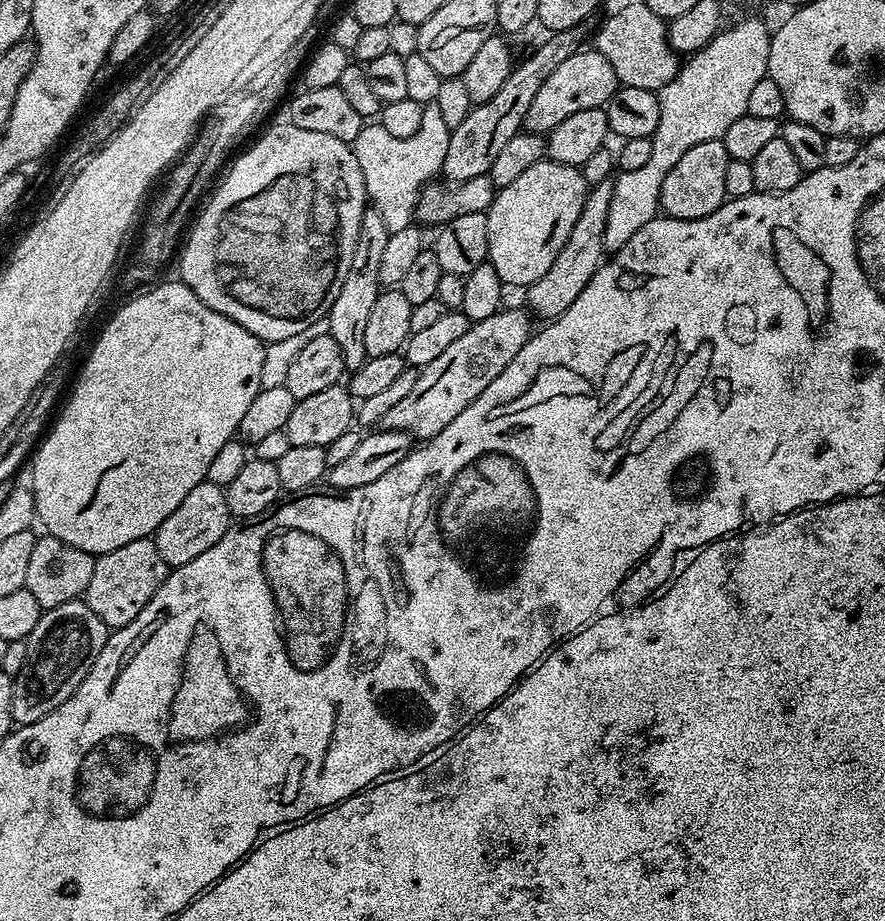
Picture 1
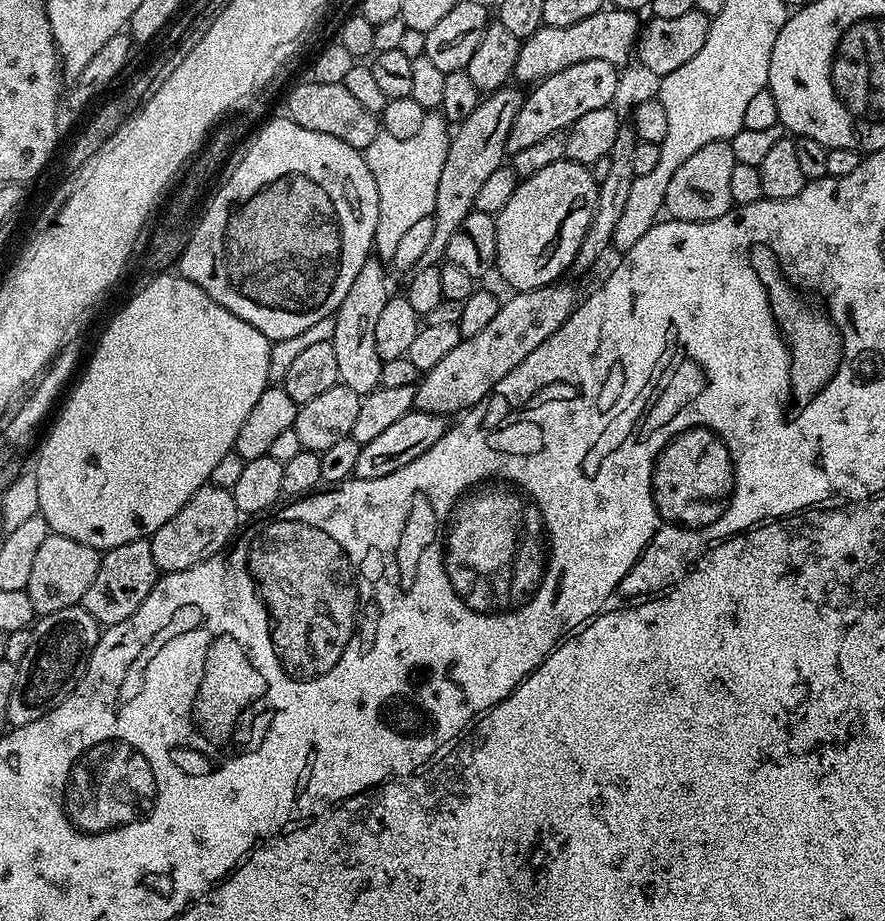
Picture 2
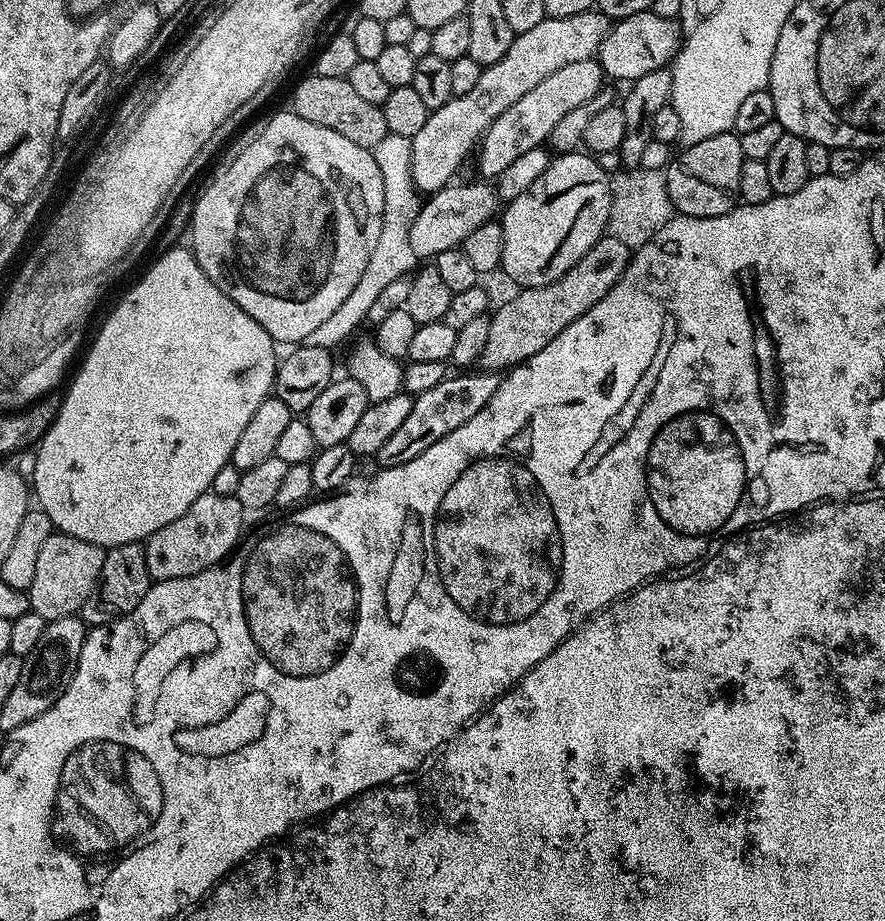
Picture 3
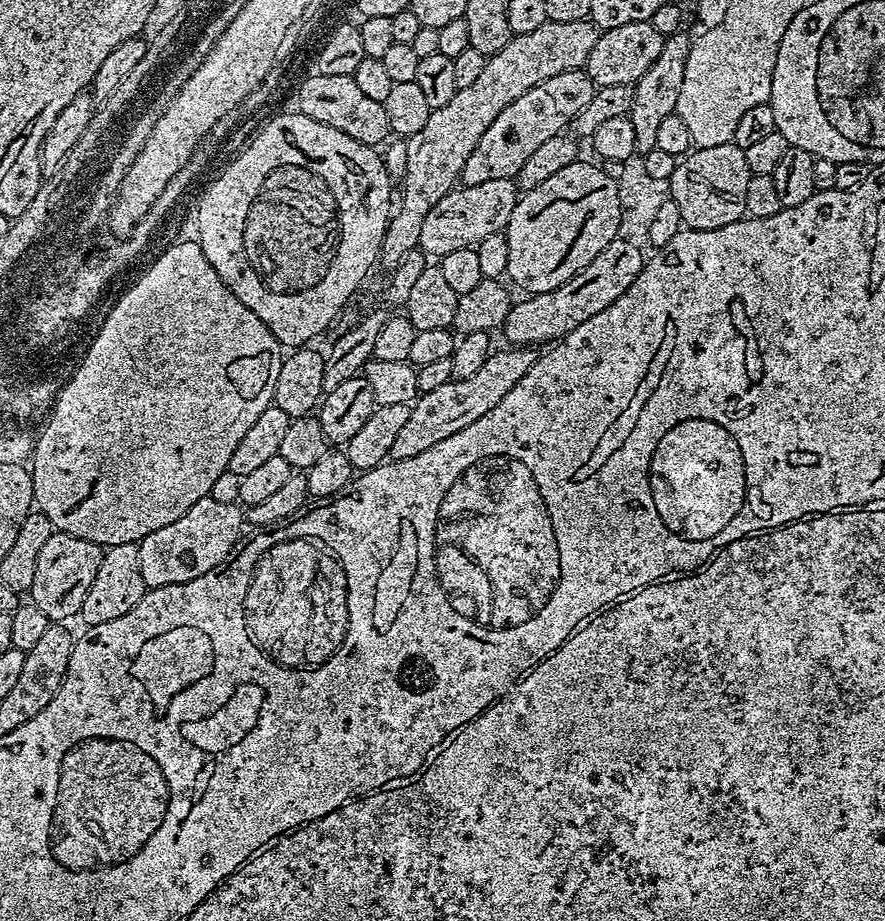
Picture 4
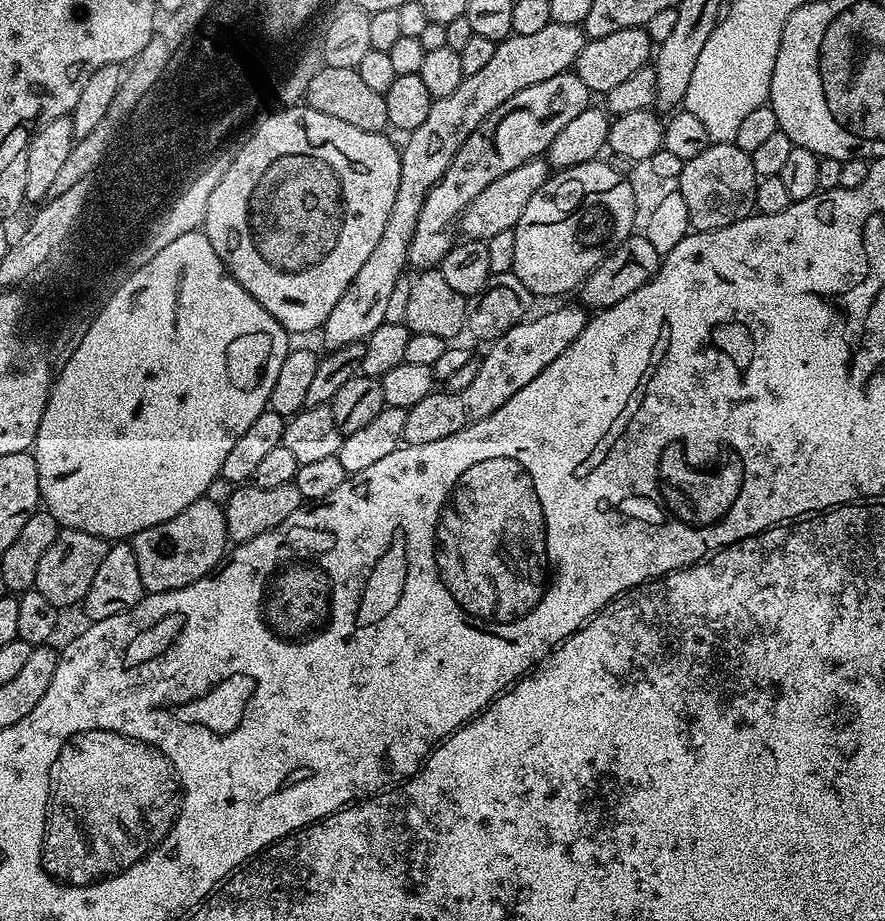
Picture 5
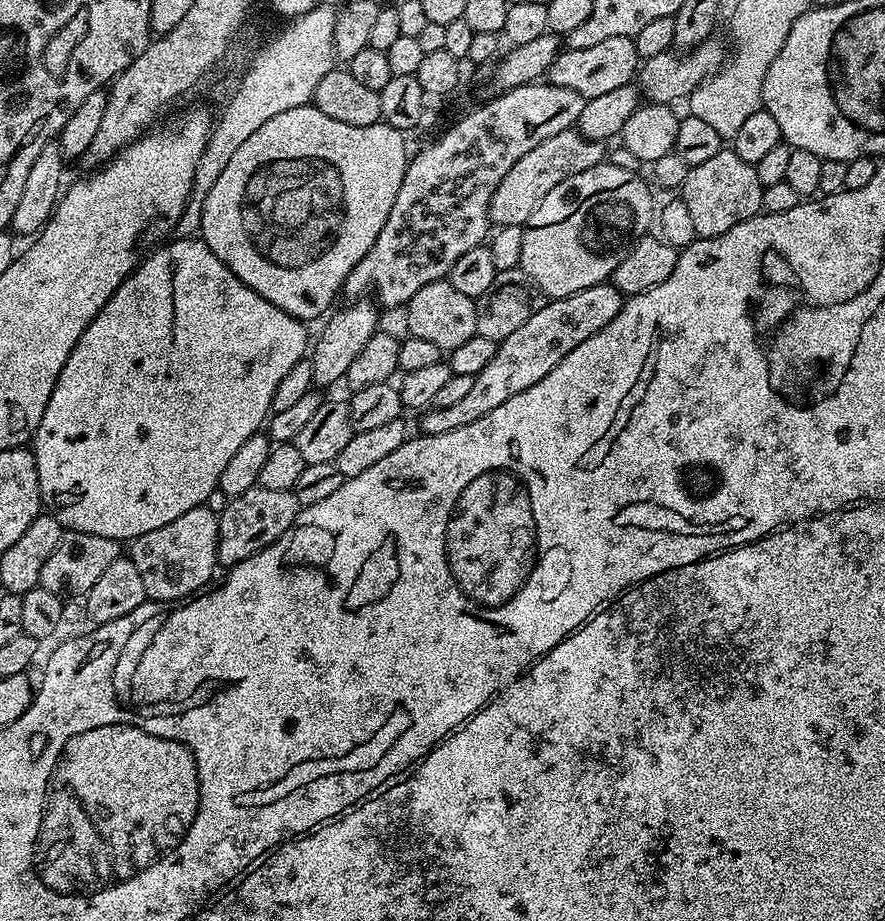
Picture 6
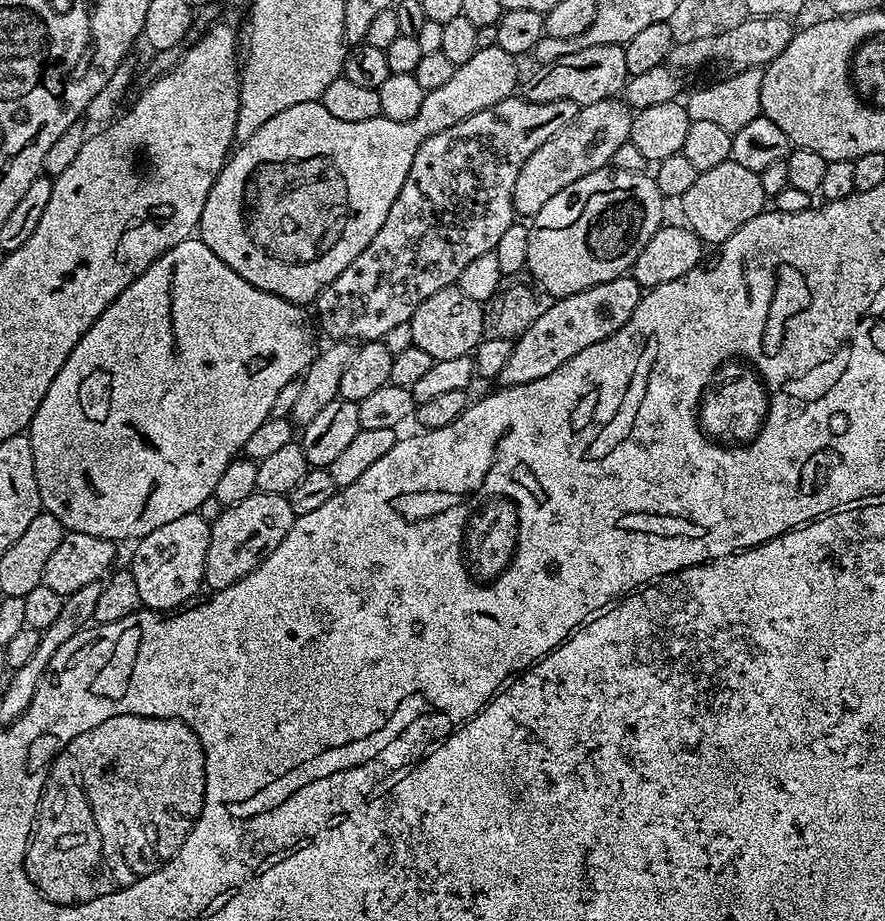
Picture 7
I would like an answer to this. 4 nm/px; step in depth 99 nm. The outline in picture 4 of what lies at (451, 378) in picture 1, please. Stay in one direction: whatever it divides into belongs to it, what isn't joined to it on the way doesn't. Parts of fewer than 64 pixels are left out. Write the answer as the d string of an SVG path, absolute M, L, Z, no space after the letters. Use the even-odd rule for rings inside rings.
M612 240L590 266L578 270L578 274L562 282L562 286L520 298L524 300L517 299L504 320L502 335L508 339L505 341L512 346L547 345L568 336L570 330L582 326L582 322L594 318L594 314L602 314L602 310L606 310L610 302L618 302L618 298L630 290L630 282L638 278L646 259L646 252L640 248L643 247L635 240Z

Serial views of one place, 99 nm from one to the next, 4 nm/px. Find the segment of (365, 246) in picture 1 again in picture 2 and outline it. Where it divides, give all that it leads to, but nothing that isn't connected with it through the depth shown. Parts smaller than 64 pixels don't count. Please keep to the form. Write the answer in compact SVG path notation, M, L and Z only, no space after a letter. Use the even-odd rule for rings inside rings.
M369 258L358 270L350 290L346 290L346 298L336 307L332 345L338 361L340 383L350 386L362 398L380 387L380 375L384 361L380 359L374 346L374 329L378 326L378 317L382 314L382 306L386 306L390 289L384 285L385 265L379 259Z

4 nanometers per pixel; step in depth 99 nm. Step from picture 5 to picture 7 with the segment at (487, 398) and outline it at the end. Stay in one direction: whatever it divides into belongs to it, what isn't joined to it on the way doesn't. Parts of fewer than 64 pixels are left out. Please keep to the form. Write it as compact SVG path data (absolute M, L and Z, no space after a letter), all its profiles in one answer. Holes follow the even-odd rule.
M625 274L578 294L553 299L550 310L546 310L546 314L542 314L542 318L538 318L530 330L516 337L510 358L500 371L499 383L509 388L546 378L546 374L554 374L558 366L574 358L574 354L582 354L586 346L594 346L594 342L602 342L610 338L610 334L622 330L622 326L630 322L630 314L638 310L641 295L640 283Z

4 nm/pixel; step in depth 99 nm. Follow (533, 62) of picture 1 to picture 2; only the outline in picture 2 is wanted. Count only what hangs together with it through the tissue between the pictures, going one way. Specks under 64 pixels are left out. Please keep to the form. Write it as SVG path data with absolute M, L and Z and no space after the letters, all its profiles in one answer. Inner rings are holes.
M505 86L499 88L497 92L487 93L474 110L474 114L470 114L470 118L463 120L455 129L438 181L432 215L435 222L434 233L415 269L425 269L430 265L439 265L443 261L451 235L461 225L462 219L466 218L466 214L475 207L478 190L482 188L487 178L494 174L494 170L503 165L506 158L505 142L509 136L510 126L514 126L514 118L524 104L525 93L519 87L516 88Z

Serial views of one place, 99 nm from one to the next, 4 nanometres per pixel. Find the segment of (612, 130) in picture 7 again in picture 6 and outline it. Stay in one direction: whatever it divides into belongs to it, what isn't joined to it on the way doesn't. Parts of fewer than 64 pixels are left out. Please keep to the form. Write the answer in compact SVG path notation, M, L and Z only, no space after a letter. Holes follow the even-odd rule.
M569 130L554 134L554 138L546 138L546 142L538 142L530 154L522 154L510 170L506 170L506 178L498 182L498 190L494 190L492 201L488 207L488 218L493 225L506 226L527 225L530 214L538 210L542 198L558 186L566 178L574 174L582 174L582 170L590 170L605 159L606 148L599 140L587 140L579 130Z

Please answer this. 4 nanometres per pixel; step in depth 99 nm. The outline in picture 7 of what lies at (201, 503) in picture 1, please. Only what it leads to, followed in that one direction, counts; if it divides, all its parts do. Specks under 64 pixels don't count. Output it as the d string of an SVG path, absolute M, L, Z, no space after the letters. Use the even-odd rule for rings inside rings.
M191 512L174 518L174 522L166 522L166 526L158 526L158 530L150 530L150 534L135 541L130 571L138 582L138 596L145 609L154 612L176 610L193 599L191 596L204 584L211 529L211 523L203 520L199 512Z

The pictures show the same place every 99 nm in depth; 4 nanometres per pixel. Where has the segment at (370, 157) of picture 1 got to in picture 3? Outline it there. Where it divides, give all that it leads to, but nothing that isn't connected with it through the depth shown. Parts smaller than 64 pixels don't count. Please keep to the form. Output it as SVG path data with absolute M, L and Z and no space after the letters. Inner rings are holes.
M389 133L372 153L383 182L382 227L372 254L376 256L376 272L391 283L417 267L418 258L410 247L409 234L422 198L412 176L412 142L409 137Z

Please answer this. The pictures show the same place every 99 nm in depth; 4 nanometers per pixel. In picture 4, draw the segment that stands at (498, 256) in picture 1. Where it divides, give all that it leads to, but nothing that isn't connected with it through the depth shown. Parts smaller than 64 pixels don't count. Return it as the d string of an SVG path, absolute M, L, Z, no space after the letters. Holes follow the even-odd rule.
M577 162L565 166L563 170L558 170L558 174L527 189L517 199L514 214L510 214L506 235L510 246L507 279L512 279L524 294L554 290L562 286L562 282L574 278L578 270L590 266L590 262L594 262L594 258L598 258L598 254L602 254L602 250L606 250L606 246L610 246L610 242L620 236L619 183L604 174L602 168L595 163Z

